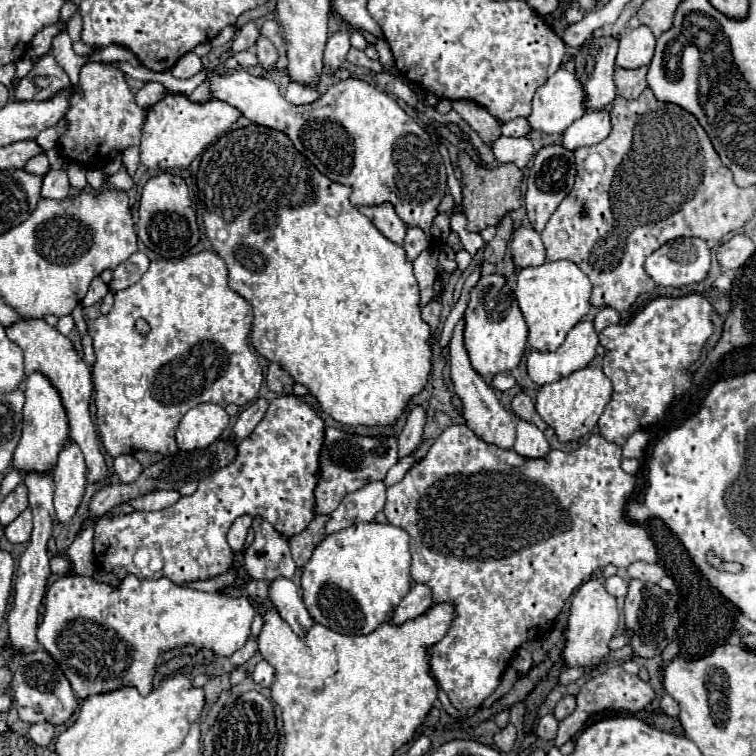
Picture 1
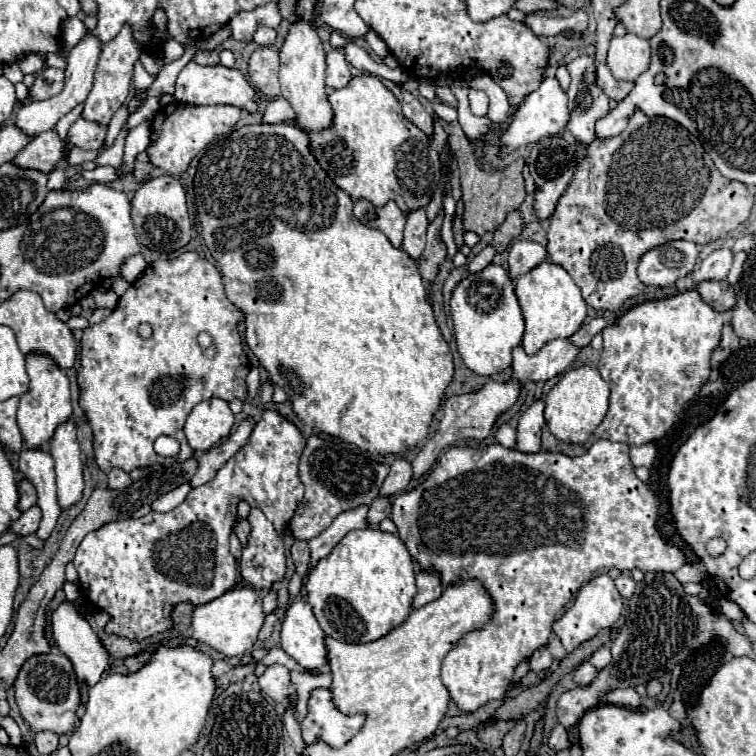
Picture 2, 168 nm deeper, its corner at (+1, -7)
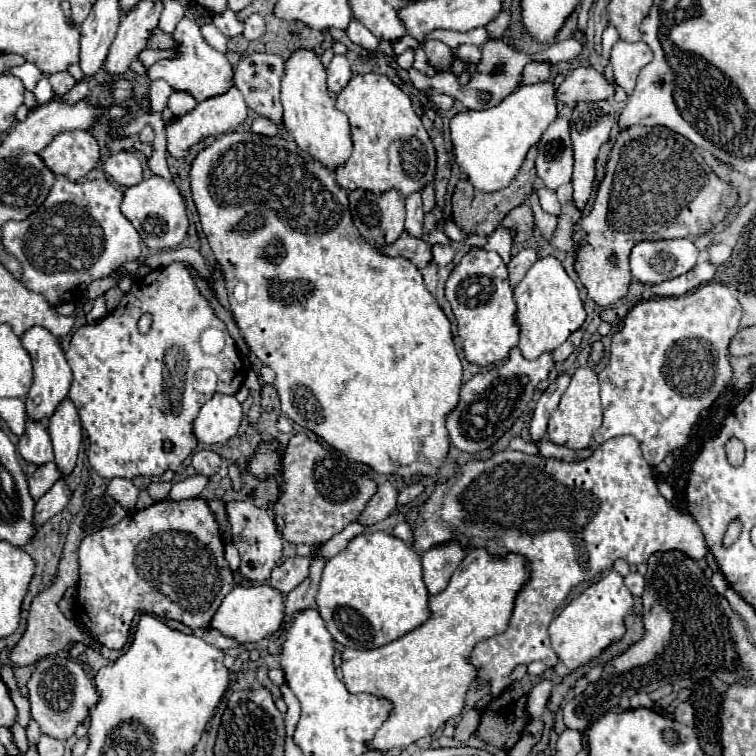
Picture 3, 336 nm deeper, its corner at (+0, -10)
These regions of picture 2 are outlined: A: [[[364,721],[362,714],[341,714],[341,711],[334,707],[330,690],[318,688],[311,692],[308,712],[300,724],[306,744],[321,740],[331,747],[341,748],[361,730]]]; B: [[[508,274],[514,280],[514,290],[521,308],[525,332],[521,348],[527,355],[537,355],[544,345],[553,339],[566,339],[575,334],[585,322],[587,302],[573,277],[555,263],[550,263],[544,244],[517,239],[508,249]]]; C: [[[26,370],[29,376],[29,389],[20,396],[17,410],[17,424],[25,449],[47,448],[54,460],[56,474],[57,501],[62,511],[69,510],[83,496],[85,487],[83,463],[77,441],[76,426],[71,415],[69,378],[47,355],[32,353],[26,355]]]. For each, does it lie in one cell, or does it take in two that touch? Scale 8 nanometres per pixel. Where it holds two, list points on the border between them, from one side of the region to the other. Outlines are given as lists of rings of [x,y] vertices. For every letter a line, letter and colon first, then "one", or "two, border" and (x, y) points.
A: one
B: two, border (546, 259), (521, 274), (515, 281)
C: two, border (71, 420), (63, 422), (54, 431), (47, 447)

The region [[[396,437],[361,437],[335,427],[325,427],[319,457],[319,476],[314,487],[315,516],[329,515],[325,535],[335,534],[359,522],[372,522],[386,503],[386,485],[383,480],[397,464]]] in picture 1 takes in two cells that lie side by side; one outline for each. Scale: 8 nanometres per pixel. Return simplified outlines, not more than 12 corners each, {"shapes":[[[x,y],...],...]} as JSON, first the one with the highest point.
{"shapes":[[[325,427],[315,516],[383,481],[396,437]],[[383,481],[347,494],[324,528],[372,522],[386,503]]]}

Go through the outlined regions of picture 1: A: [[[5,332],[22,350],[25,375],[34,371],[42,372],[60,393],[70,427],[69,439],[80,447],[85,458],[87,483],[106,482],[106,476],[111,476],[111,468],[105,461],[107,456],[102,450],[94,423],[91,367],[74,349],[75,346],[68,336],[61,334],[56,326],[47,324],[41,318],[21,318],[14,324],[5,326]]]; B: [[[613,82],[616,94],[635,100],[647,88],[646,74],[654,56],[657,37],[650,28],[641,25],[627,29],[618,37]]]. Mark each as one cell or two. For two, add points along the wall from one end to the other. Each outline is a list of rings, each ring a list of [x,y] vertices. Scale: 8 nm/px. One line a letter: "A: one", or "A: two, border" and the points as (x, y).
A: one
B: two, border (646, 66), (642, 65), (634, 68), (617, 67)

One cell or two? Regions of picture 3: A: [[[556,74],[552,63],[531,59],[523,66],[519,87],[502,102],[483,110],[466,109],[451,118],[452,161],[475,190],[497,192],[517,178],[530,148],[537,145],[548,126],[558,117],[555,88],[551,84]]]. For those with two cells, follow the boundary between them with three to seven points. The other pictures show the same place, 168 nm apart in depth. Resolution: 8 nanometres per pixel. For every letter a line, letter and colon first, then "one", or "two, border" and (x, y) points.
A: two, border (550, 84), (534, 84), (519, 85)

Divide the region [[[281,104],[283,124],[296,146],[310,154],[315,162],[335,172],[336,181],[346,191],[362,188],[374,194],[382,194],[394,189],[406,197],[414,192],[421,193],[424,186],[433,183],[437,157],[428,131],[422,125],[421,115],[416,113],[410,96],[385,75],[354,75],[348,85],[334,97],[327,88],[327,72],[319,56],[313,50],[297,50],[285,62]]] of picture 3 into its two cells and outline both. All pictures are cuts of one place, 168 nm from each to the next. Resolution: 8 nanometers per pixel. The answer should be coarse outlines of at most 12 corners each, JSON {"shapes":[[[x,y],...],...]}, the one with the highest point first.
{"shapes":[[[313,50],[285,62],[283,124],[331,172],[353,151],[350,124]],[[382,74],[335,96],[353,151],[346,191],[433,183],[437,157],[412,100]]]}

